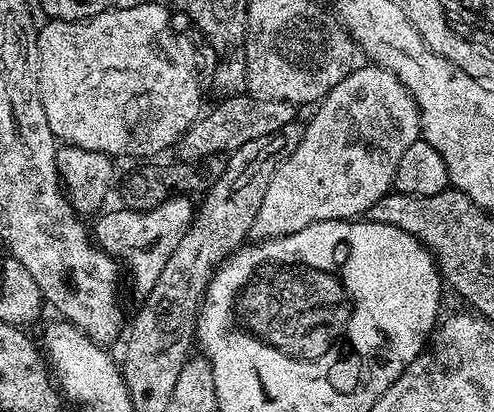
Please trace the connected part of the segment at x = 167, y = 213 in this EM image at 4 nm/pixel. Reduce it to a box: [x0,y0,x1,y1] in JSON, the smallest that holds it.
[92,193,196,297]

